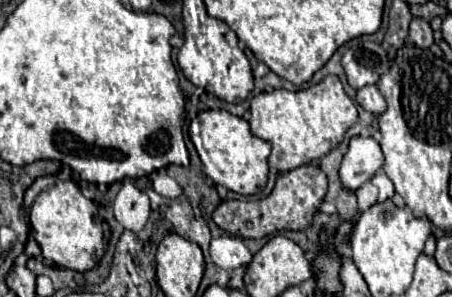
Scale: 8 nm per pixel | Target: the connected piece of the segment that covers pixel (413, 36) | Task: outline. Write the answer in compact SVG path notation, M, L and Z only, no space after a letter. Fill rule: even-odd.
M413 17L409 23L409 41L415 43L417 47L431 47L433 45L433 29L425 19Z

